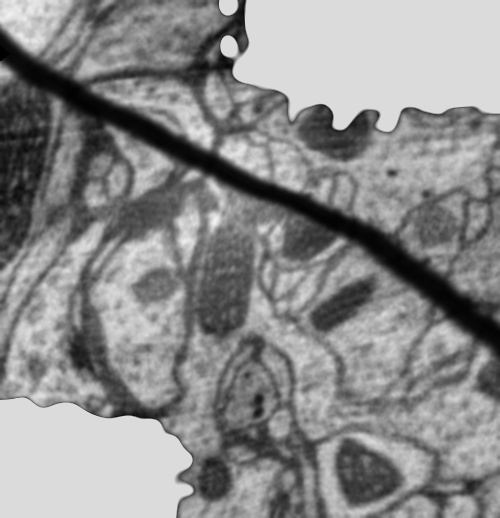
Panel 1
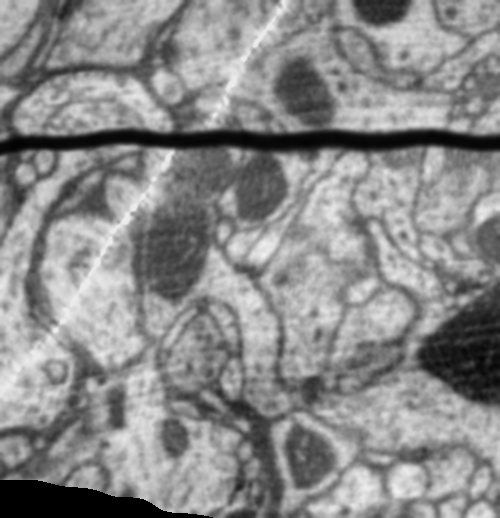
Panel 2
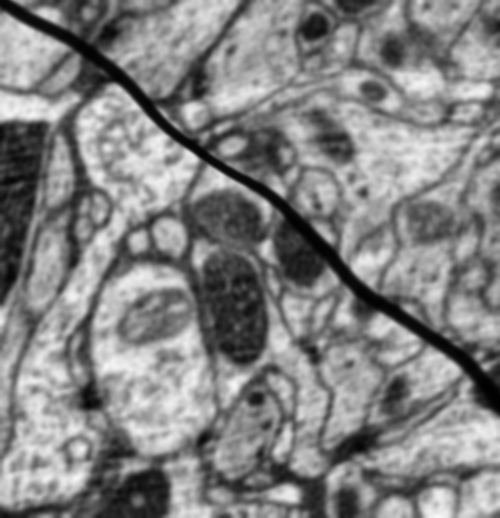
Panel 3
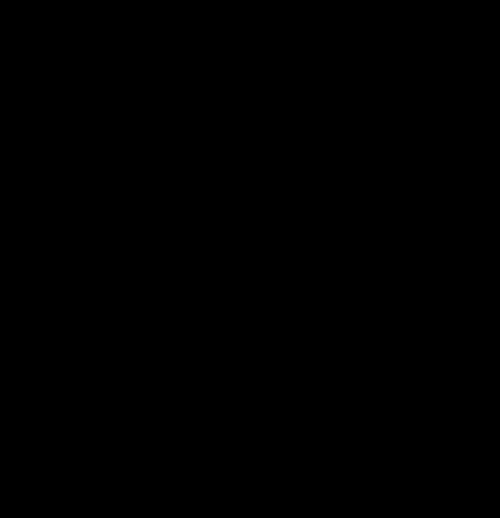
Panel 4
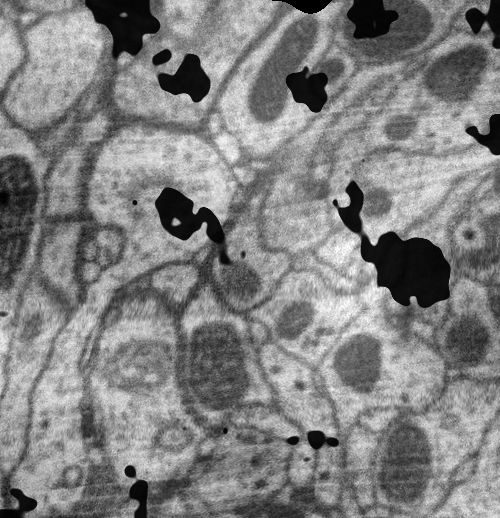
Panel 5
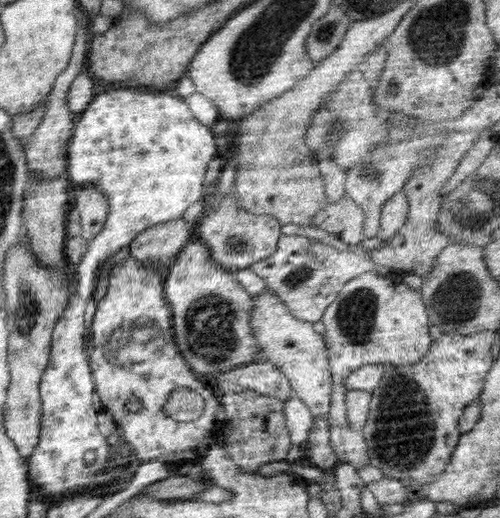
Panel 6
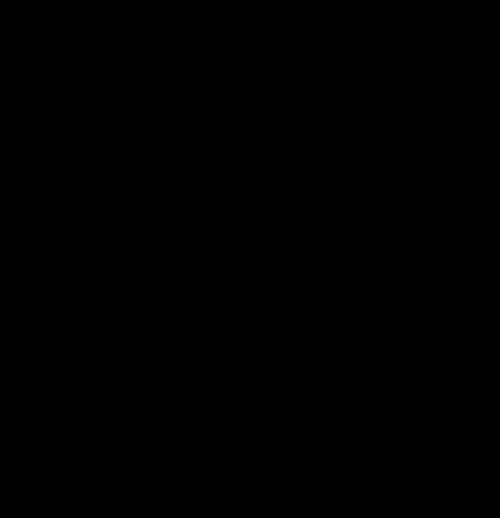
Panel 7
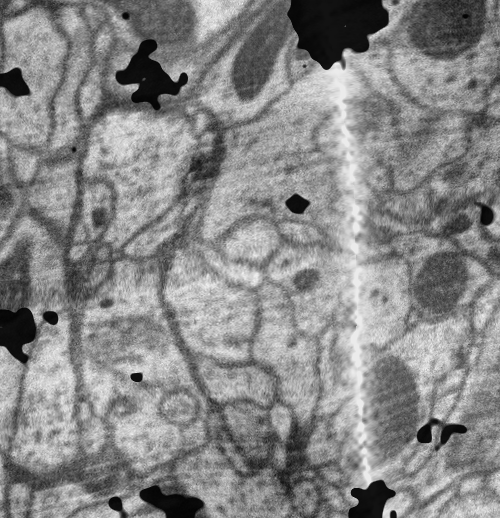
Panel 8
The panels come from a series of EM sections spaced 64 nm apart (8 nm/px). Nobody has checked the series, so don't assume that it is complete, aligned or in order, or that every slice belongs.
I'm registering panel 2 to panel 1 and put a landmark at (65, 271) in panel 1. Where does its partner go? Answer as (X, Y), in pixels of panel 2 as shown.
(12, 254)

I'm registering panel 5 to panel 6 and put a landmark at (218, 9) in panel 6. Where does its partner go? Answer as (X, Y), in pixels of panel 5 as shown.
(234, 49)

